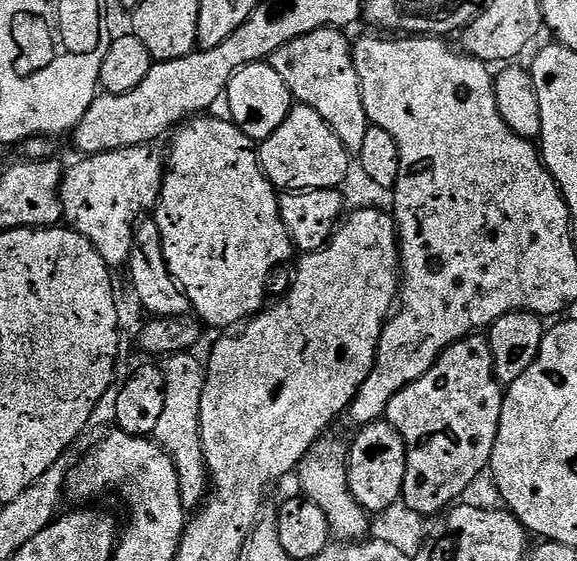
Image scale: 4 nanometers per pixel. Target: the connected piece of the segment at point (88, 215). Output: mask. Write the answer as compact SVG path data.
M153 146L129 147L105 151L99 155L87 155L79 158L74 168L67 170L62 177L62 218L65 226L78 231L104 257L106 266L111 269L125 268L130 261L132 241L136 224L147 213L153 212L162 196L164 178L164 159L154 152Z

